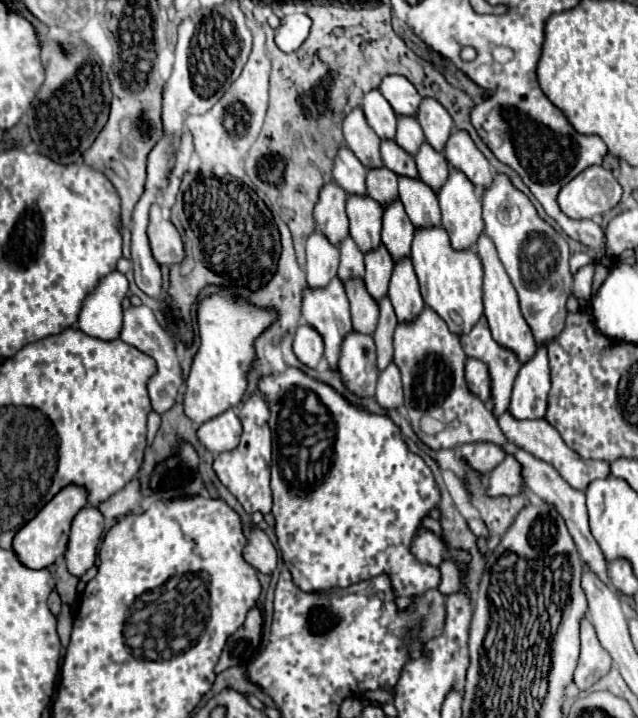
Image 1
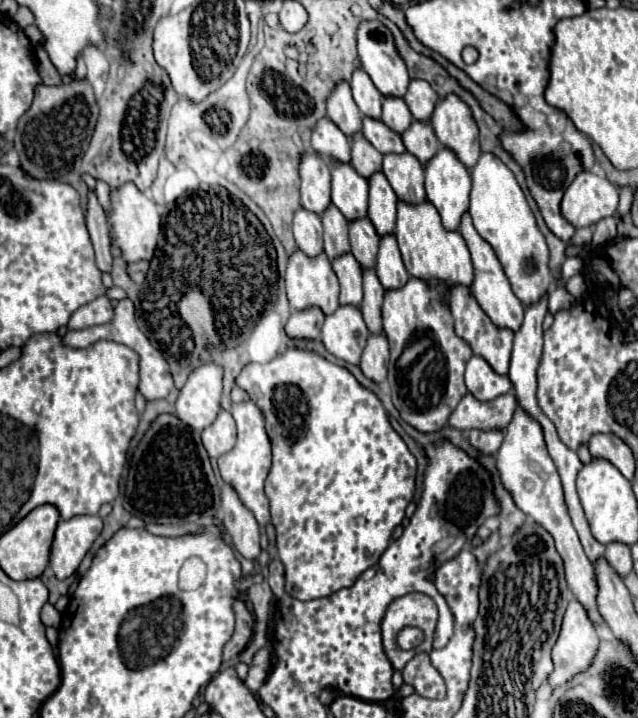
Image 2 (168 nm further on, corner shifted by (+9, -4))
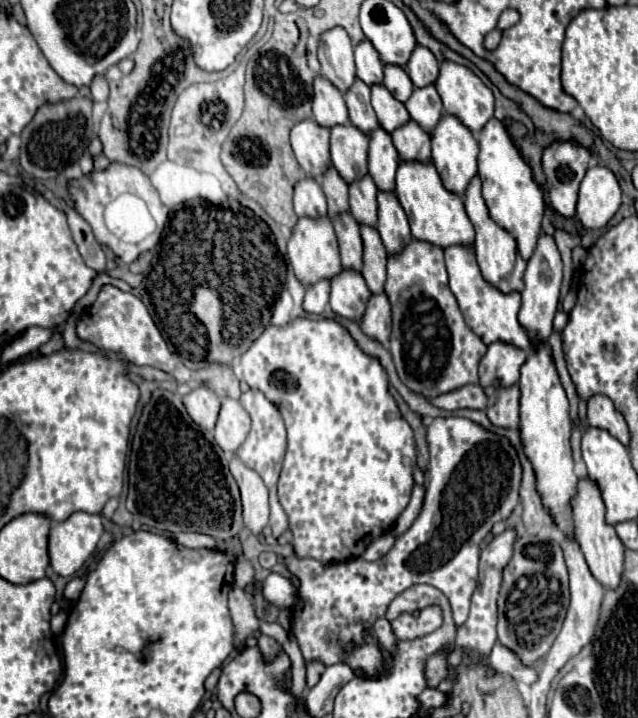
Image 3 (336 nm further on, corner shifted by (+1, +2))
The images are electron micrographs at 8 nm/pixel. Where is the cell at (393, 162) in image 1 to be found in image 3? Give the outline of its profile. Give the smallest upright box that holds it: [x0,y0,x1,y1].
[372,85,410,133]

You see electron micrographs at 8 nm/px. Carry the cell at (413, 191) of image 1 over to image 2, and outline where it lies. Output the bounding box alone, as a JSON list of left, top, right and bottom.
[382,153,426,203]

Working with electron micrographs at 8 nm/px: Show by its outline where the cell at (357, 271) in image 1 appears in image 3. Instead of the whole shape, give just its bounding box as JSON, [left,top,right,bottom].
[320,167,348,219]

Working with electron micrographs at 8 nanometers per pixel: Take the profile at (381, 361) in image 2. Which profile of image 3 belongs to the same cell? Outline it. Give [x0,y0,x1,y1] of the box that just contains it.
[362,293,392,347]

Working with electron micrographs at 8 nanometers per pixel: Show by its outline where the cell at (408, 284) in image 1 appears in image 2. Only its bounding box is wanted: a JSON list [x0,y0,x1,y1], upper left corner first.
[376,233,408,289]

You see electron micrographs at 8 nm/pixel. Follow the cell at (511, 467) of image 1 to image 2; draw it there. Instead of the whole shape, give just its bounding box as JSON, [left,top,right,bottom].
[496,405,602,623]

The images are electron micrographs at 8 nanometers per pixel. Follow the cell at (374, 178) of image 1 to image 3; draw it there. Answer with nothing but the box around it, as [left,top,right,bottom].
[344,79,378,135]

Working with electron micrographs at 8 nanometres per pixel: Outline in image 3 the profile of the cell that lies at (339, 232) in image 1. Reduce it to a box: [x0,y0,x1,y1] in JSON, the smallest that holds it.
[290,119,332,179]

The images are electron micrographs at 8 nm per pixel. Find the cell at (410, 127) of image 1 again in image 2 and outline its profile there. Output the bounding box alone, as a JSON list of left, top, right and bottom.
[382,97,412,131]

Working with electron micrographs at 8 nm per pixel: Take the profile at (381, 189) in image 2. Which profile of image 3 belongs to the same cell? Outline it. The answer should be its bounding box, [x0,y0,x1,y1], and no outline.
[368,127,398,191]

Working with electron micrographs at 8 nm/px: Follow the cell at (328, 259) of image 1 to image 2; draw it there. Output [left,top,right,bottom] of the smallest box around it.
[292,209,322,255]

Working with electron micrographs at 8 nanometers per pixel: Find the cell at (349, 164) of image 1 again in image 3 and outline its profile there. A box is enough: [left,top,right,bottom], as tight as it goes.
[312,77,348,129]

